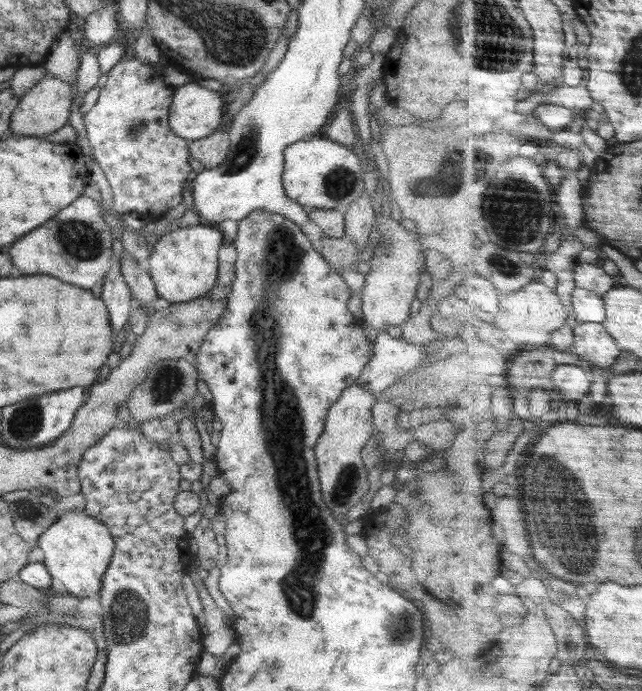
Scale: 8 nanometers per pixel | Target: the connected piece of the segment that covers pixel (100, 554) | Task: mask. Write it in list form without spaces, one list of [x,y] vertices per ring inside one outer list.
[[[84,508],[61,510],[58,520],[40,535],[38,546],[43,550],[43,565],[50,576],[60,580],[69,594],[84,598],[102,590],[102,578],[110,564],[115,542],[108,528],[88,516]]]

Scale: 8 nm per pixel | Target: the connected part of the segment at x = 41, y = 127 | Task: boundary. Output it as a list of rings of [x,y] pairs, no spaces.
[[[46,71],[46,75],[19,98],[10,118],[12,134],[45,138],[48,134],[57,132],[69,123],[68,116],[70,116],[72,102],[74,102],[72,85]]]

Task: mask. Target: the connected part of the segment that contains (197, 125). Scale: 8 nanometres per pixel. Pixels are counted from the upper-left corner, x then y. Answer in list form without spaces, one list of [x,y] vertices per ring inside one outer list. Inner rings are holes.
[[[192,77],[188,84],[173,89],[169,128],[174,135],[192,142],[213,134],[226,112],[223,93],[200,86]]]

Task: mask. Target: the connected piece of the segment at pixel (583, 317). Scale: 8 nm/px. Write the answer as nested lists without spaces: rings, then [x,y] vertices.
[[[582,287],[574,291],[573,317],[580,322],[603,323],[608,319],[608,308],[604,295]]]

